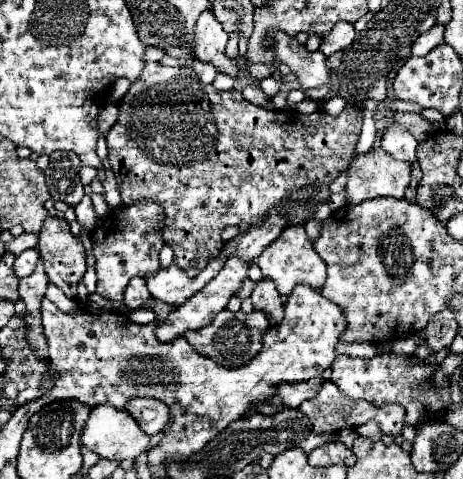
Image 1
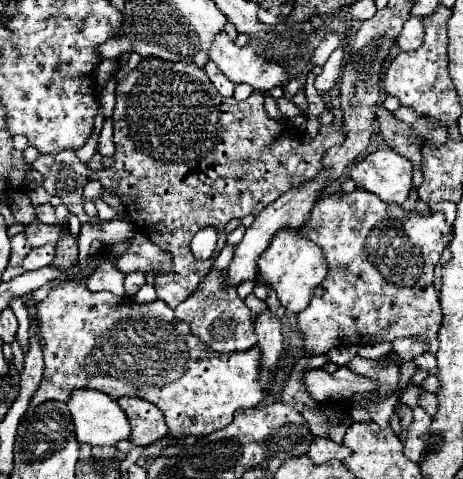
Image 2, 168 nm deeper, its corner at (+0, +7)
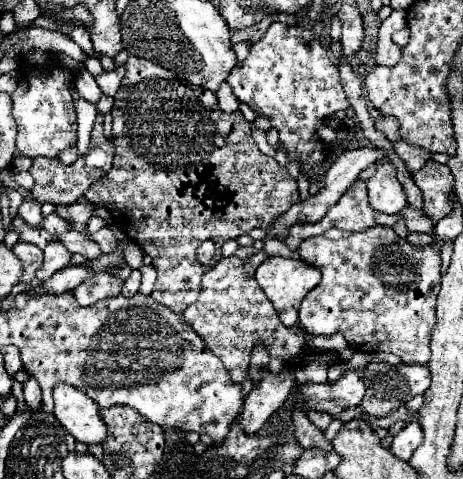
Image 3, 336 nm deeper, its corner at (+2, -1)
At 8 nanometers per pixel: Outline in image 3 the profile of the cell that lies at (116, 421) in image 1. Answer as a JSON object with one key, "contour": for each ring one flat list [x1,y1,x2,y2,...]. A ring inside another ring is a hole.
{"contour":[[68,384,54,388,54,416,82,444,102,444,108,438,108,426,100,416,100,406,84,392]]}

